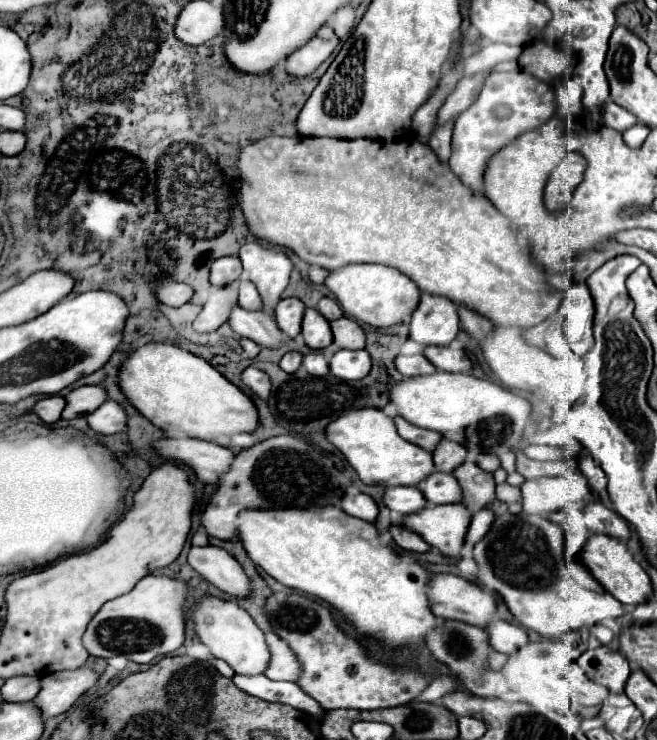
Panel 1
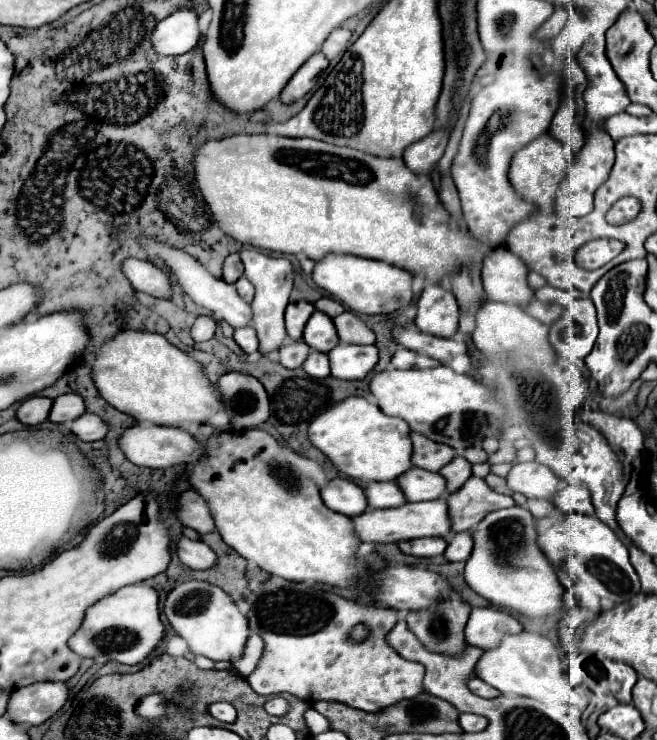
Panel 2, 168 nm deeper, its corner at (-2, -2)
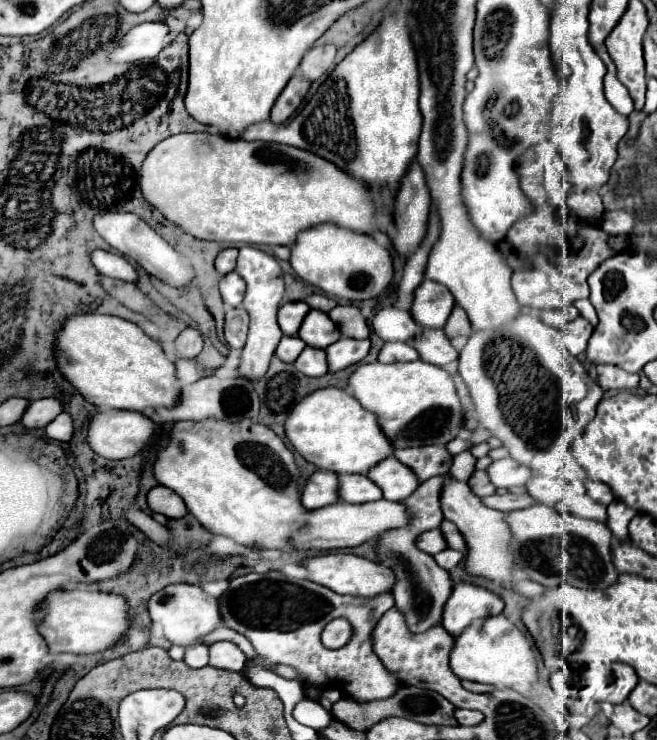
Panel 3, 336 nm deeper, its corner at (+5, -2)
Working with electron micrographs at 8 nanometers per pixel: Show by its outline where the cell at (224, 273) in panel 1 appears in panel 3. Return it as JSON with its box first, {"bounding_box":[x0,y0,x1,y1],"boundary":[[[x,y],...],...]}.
{"bounding_box":[215,249,237,275],"boundary":[[[223,249],[215,259],[215,269],[221,275],[227,275],[229,271],[235,269],[235,259],[237,259],[237,249]]]}

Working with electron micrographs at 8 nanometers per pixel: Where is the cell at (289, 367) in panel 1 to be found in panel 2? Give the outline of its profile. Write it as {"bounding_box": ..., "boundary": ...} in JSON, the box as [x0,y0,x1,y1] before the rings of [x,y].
{"bounding_box":[278,341,310,369],"boundary":[[[302,341],[302,343],[294,343],[294,345],[282,345],[278,359],[280,359],[280,363],[284,367],[298,369],[298,367],[302,367],[304,359],[308,357],[308,353],[310,353],[310,347]]]}

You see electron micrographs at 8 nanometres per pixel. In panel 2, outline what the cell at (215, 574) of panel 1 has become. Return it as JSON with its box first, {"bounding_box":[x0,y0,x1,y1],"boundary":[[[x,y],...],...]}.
{"bounding_box":[178,537,218,571],"boundary":[[[186,537],[178,541],[178,557],[186,567],[196,571],[212,569],[218,563],[218,555],[204,541],[190,541]]]}

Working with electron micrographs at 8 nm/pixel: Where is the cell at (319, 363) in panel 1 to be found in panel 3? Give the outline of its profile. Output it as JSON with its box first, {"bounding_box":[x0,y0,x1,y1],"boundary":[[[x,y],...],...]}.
{"bounding_box":[295,347,327,377],"boundary":[[[305,347],[301,351],[301,355],[295,361],[295,367],[307,375],[307,377],[321,377],[325,375],[327,369],[327,355],[325,349],[317,349],[317,347]]]}

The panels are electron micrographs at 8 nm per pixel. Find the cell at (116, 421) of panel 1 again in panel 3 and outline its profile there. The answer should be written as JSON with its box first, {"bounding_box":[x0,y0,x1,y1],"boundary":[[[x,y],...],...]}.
{"bounding_box":[45,413,73,441],"boundary":[[[61,413],[57,415],[47,427],[45,427],[45,435],[49,439],[55,441],[69,441],[73,435],[73,421],[69,417],[69,413]]]}

